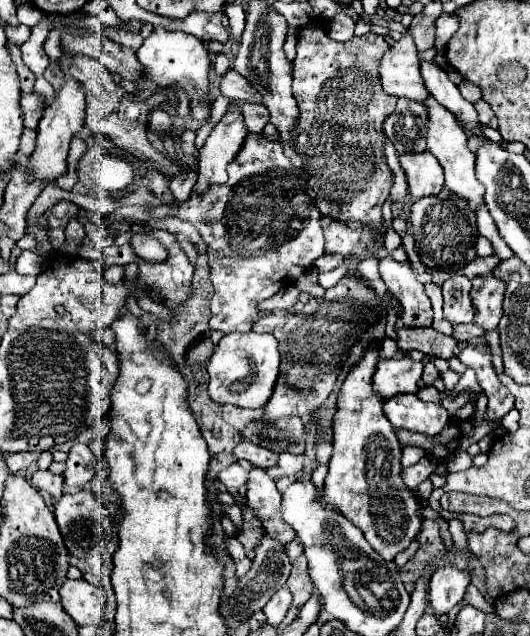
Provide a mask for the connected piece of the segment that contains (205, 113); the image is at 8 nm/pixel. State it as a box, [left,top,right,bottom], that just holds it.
[133,28,213,124]

